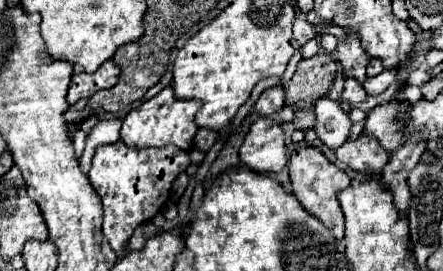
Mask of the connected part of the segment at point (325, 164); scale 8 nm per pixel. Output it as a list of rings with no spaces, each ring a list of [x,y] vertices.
[[[298,145],[290,155],[288,169],[290,169],[294,195],[298,197],[302,207],[310,211],[314,217],[318,217],[332,231],[332,235],[336,235],[336,239],[342,241],[344,239],[344,213],[340,209],[336,195],[338,191],[350,185],[350,177],[344,171],[340,171],[334,163],[330,163],[318,147],[312,147],[312,145]]]

